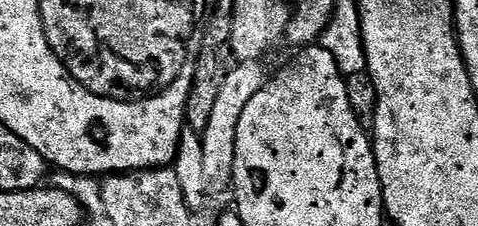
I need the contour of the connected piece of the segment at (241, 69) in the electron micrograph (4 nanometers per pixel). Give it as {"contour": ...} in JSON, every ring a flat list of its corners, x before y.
{"contour":[[258,60,244,61,236,64,236,69,235,66,228,68,225,83,221,87,221,92,217,94,217,103,213,103,213,113,209,115,209,123,201,131,205,179,212,190,228,188,231,185,237,123,241,117,241,111,245,111,245,103,249,103,249,99,257,95,265,80,265,72,263,73,259,64]]}

